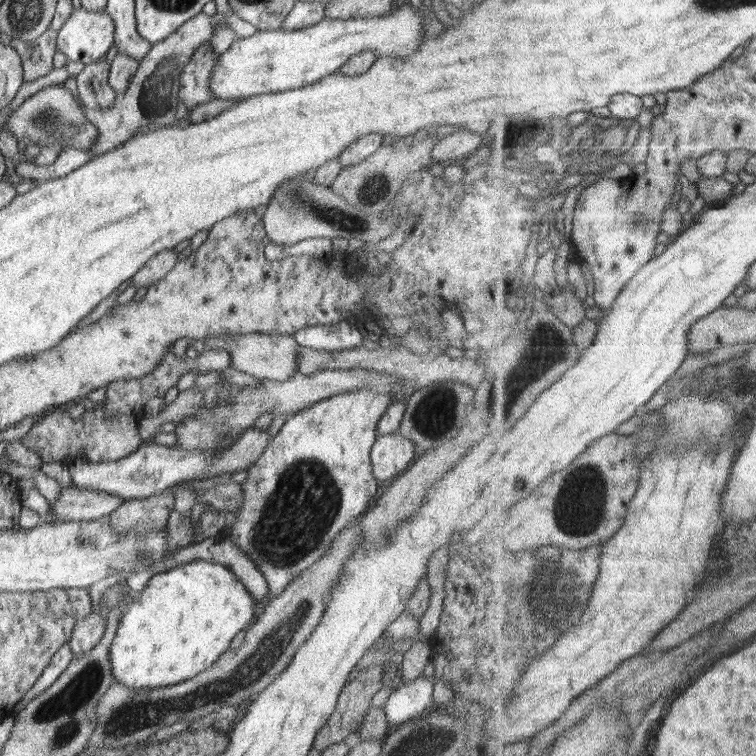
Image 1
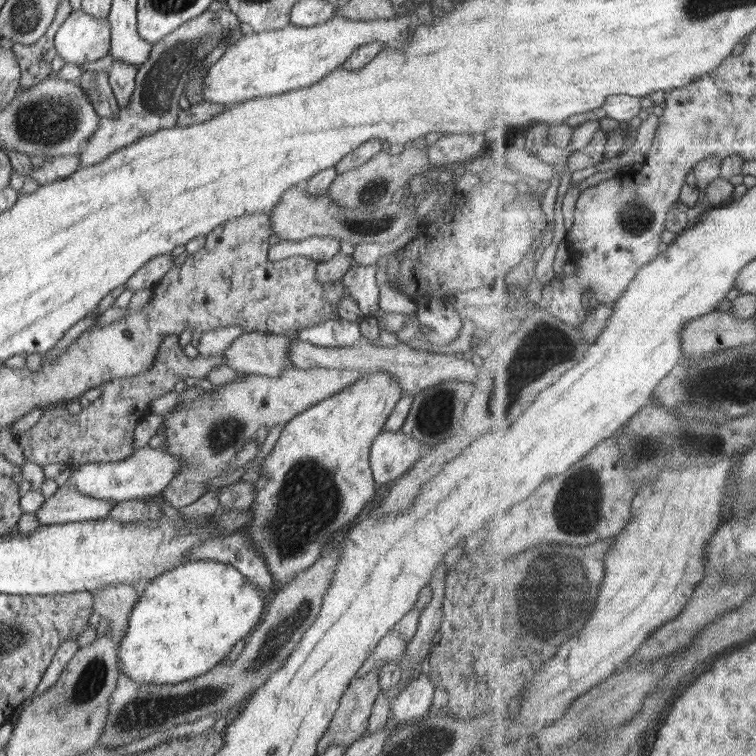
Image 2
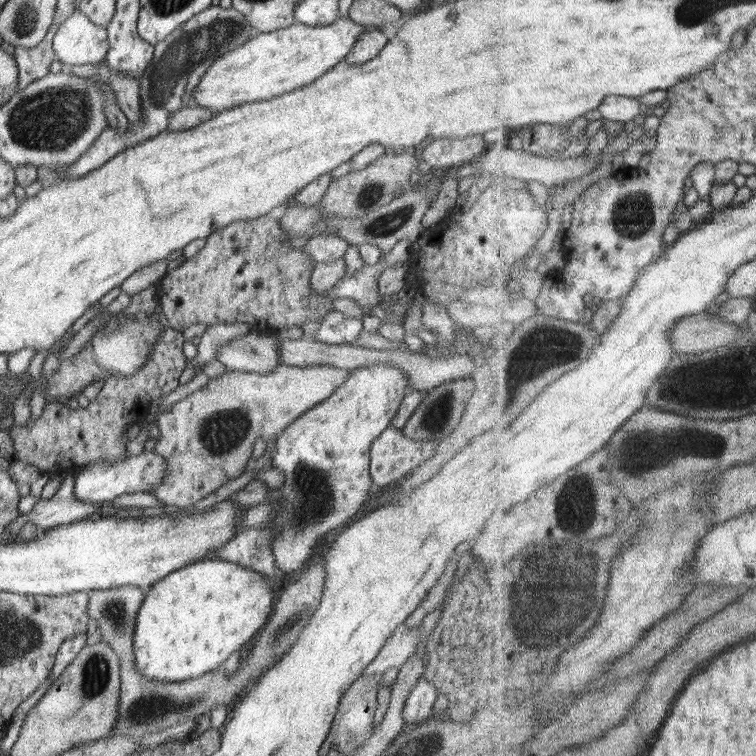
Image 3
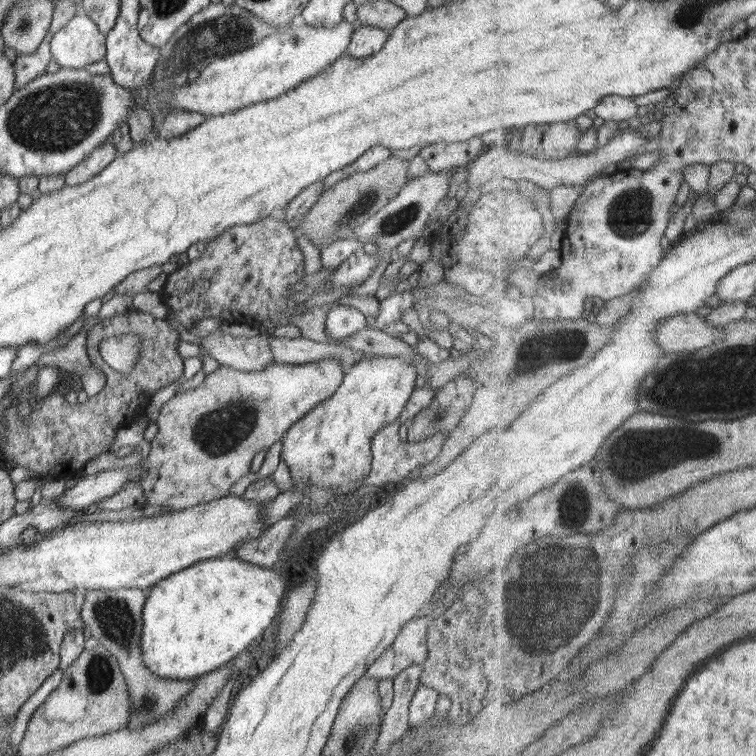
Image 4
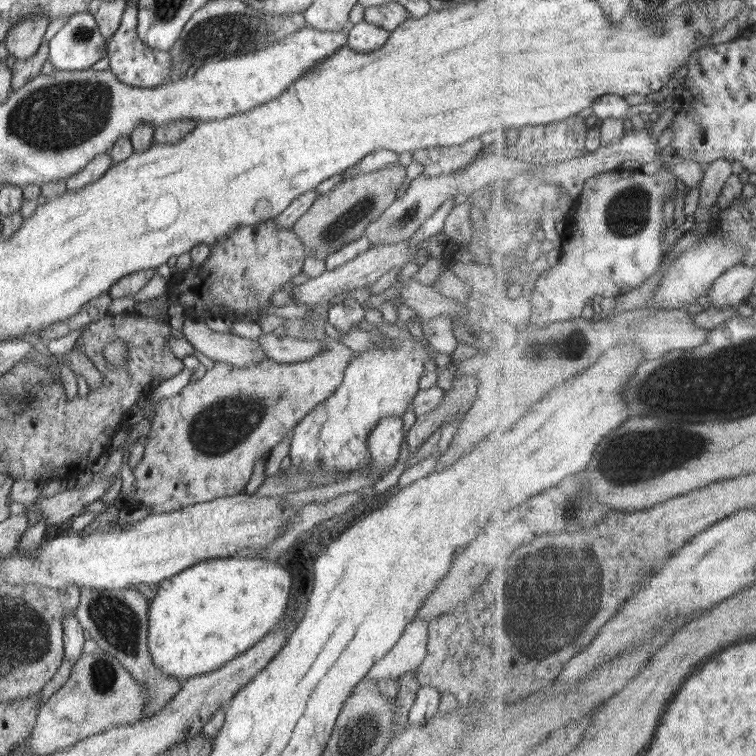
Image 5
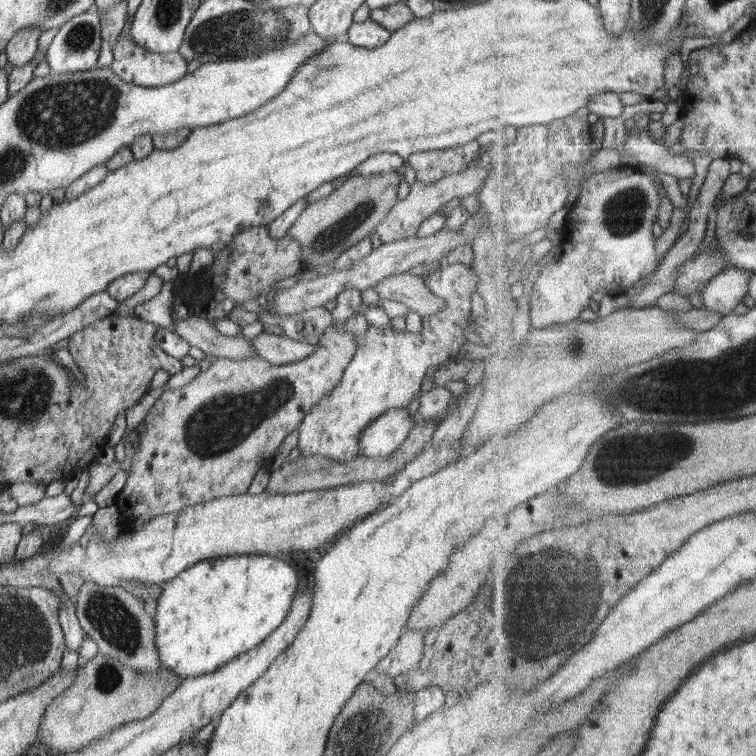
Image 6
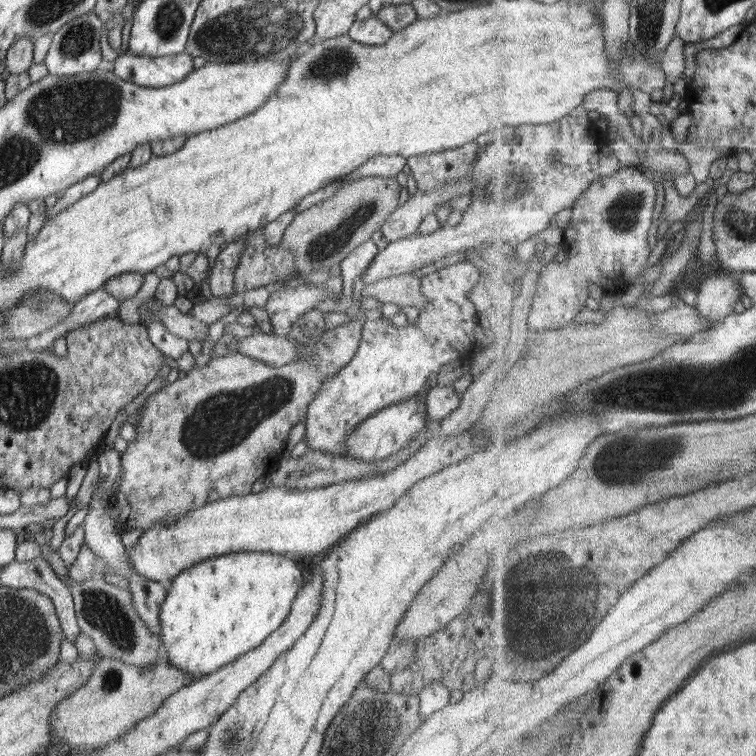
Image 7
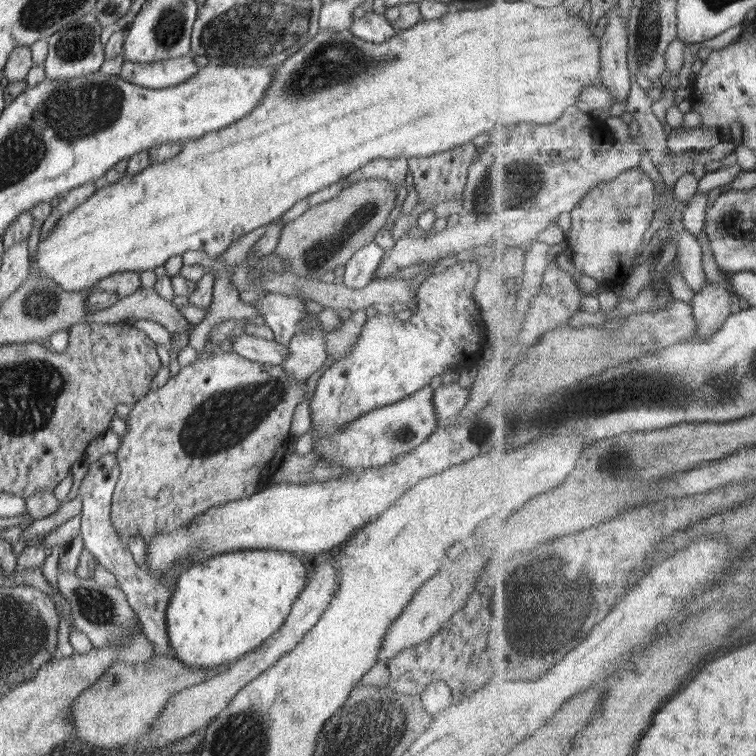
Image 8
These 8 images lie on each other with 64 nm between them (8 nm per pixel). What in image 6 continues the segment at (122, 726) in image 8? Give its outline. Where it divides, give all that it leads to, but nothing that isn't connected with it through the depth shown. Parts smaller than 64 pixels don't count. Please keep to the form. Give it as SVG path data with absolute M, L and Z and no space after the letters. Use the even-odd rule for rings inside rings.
M99 651L90 661L81 662L82 665L76 669L76 682L52 700L43 714L39 738L47 748L48 755L57 751L68 753L82 750L85 746L92 744L105 734L110 734L122 725L150 716L161 705L161 702L177 689L181 681L174 671L162 668L161 671L157 670L155 673L139 673L132 667L122 664L118 659Z

